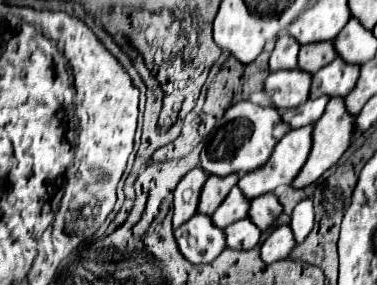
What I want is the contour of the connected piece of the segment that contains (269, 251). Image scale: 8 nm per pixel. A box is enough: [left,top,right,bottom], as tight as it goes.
[260,225,294,265]

